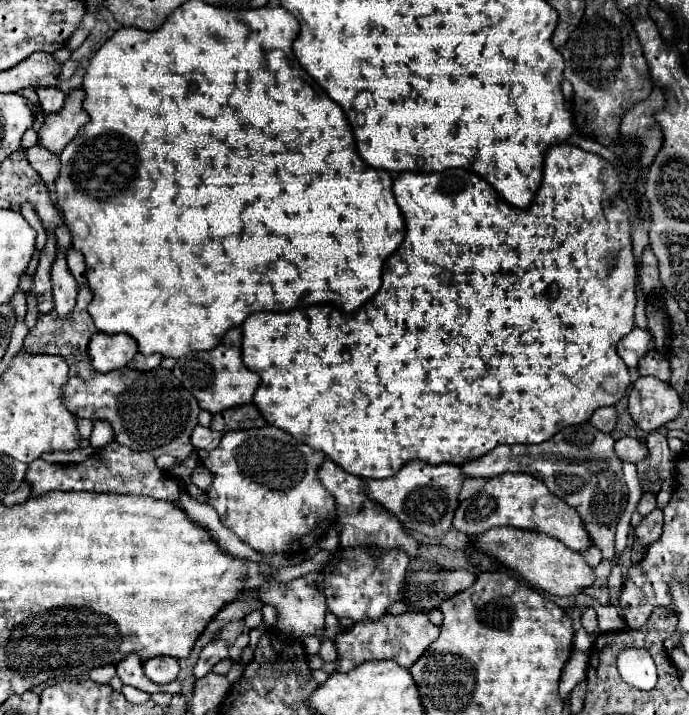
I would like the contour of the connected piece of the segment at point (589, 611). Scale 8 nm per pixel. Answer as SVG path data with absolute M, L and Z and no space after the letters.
M586 607L584 613L582 613L582 627L592 633L596 627L598 627L598 621L596 621L596 611L592 607Z

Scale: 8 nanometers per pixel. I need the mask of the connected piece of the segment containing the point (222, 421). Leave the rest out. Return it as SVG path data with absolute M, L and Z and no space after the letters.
M254 405L236 407L236 409L228 409L224 413L216 413L212 417L212 423L210 423L210 427L220 431L220 433L252 429L252 427L264 427L264 425L266 425L266 421Z

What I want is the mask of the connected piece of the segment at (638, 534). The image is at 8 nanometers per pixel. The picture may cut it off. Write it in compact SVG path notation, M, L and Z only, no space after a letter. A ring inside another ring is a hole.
M654 509L648 513L638 527L634 527L634 541L648 547L662 533L662 509Z

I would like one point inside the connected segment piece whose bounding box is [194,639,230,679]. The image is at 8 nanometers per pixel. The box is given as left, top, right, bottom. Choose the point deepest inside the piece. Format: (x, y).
(215, 650)

